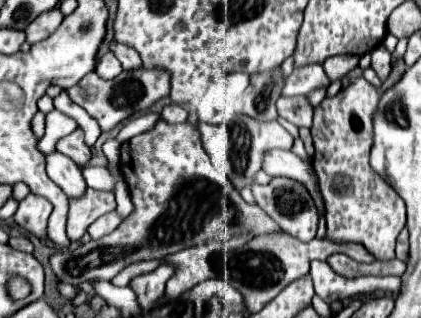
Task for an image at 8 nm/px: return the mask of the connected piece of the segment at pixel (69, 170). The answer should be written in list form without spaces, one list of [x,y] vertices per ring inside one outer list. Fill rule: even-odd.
[[[51,152],[47,158],[47,174],[49,178],[61,186],[61,190],[69,196],[81,196],[85,192],[85,180],[81,178],[81,168],[65,154],[61,152]]]

